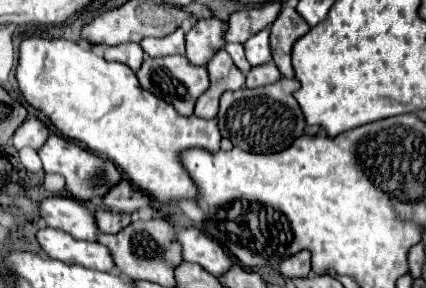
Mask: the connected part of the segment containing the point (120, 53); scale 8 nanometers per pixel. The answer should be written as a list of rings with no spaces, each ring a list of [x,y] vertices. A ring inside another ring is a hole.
[[[119,44],[119,46],[109,46],[105,48],[105,60],[111,62],[123,62],[127,64],[133,72],[137,72],[141,68],[143,62],[143,50],[139,44]]]

